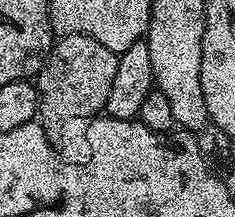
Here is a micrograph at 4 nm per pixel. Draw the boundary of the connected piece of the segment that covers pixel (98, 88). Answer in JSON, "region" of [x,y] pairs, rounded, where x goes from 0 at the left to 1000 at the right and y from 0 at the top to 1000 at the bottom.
{"region":[[[260,166],[221,198],[209,253],[157,336],[166,410],[166,530],[183,590],[268,590],[285,553],[383,558],[370,516],[417,539],[455,493],[464,396],[481,396],[481,341],[498,341],[494,244],[447,230],[430,194],[374,166]]]}

